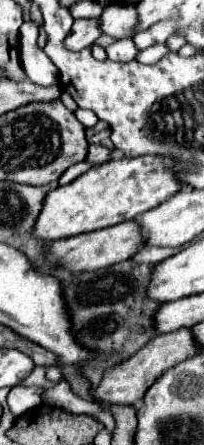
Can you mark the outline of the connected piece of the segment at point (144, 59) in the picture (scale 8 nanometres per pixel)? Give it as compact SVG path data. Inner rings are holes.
M155 44L155 46L139 52L139 62L141 62L141 64L155 64L155 62L159 62L163 56L167 56L167 54L169 54L167 44Z

